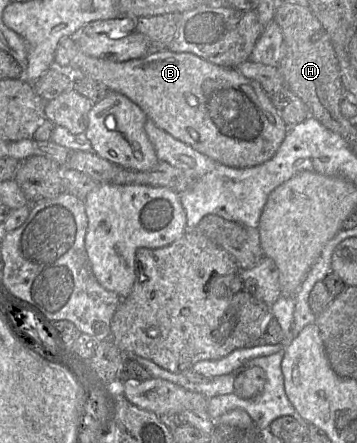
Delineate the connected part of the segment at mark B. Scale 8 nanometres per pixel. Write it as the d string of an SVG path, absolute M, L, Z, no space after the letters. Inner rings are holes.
M67 37L58 43L54 54L54 66L65 72L79 71L86 78L106 86L110 92L126 96L141 108L156 127L229 167L250 168L264 163L273 157L288 133L289 127L258 82L244 77L235 68L213 64L191 53L150 50L142 58L112 62L84 54L78 48L75 37Z

